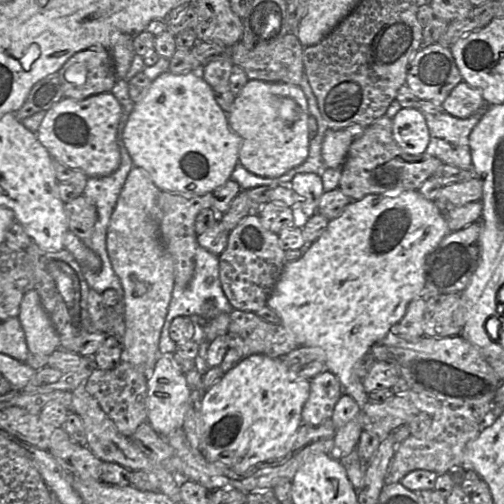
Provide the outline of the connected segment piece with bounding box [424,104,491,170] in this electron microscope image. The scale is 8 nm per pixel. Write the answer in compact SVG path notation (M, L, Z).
M482 105L474 115L466 119L454 117L447 112L424 116L430 134L426 153L437 157L443 164L472 170L469 135L489 106Z

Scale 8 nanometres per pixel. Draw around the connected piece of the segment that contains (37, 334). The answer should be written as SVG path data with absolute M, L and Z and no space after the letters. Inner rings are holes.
M35 289L24 294L17 318L31 354L50 355L60 347L59 335Z

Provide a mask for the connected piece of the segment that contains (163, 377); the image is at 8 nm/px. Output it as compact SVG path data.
M160 353L152 376L148 379L146 398L147 422L160 435L167 437L176 429L183 428L191 389L183 373L172 359L174 353Z

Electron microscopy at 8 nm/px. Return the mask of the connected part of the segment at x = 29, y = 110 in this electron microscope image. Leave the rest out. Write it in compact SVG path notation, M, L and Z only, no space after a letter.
M58 72L38 81L29 92L22 107L14 114L19 121L35 113L47 111L64 98Z

